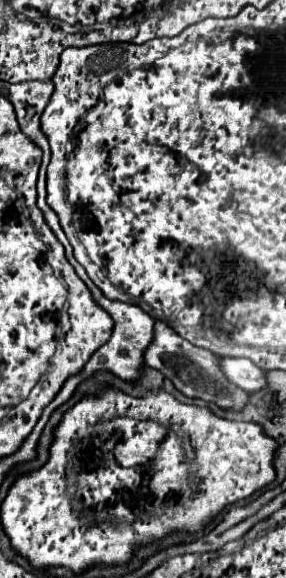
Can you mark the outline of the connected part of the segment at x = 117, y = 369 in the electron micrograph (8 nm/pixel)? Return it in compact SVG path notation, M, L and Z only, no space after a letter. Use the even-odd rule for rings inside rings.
M67 258L71 262L71 266L75 268L77 276L89 286L91 294L93 294L93 300L113 318L113 332L111 332L111 338L107 344L103 344L87 362L87 366L83 366L81 372L77 372L73 378L89 378L95 370L109 370L125 380L135 380L137 378L137 372L143 364L143 350L149 346L151 338L153 338L153 318L143 312L139 306L133 306L133 304L123 304L123 302L117 302L117 300L109 300L103 296L103 292L91 282L91 278L87 276L85 268L75 260L75 258Z

